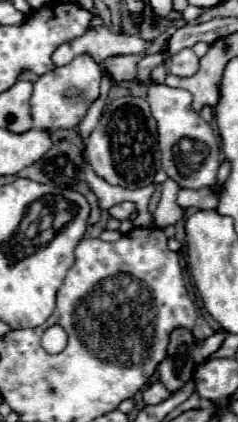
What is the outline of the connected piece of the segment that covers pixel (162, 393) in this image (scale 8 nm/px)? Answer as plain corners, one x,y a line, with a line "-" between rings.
151,383
151,387
143,393
143,399
145,399
145,403
147,405
153,405
153,403
161,403
161,401
165,401
169,397
169,391
167,391
167,387
163,387
163,383

